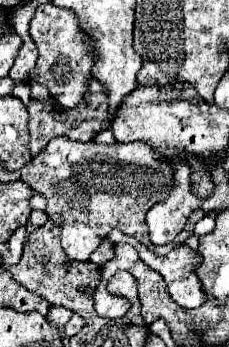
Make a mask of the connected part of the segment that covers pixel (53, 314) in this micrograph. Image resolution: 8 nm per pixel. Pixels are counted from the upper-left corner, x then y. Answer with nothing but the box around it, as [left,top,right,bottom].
[47,306,73,326]

